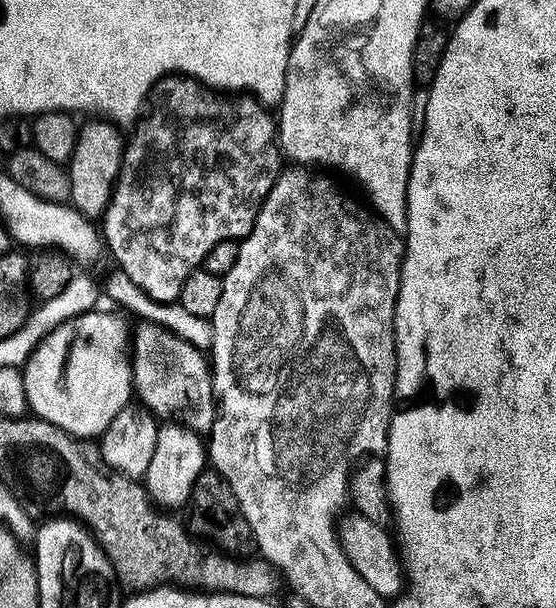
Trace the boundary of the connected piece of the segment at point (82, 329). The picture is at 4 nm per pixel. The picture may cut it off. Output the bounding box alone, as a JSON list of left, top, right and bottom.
[21,310,132,441]

